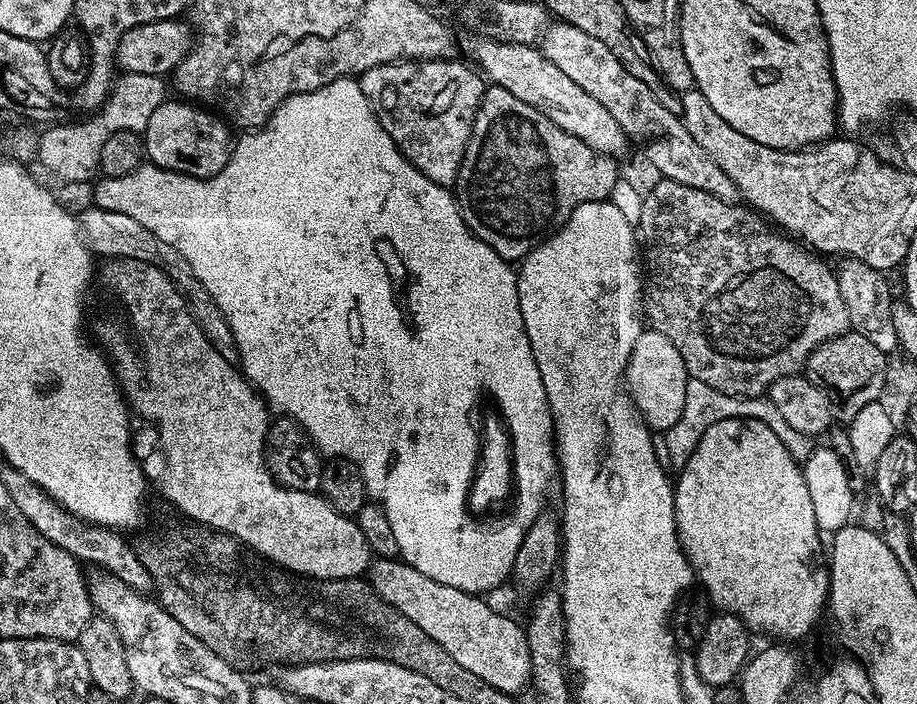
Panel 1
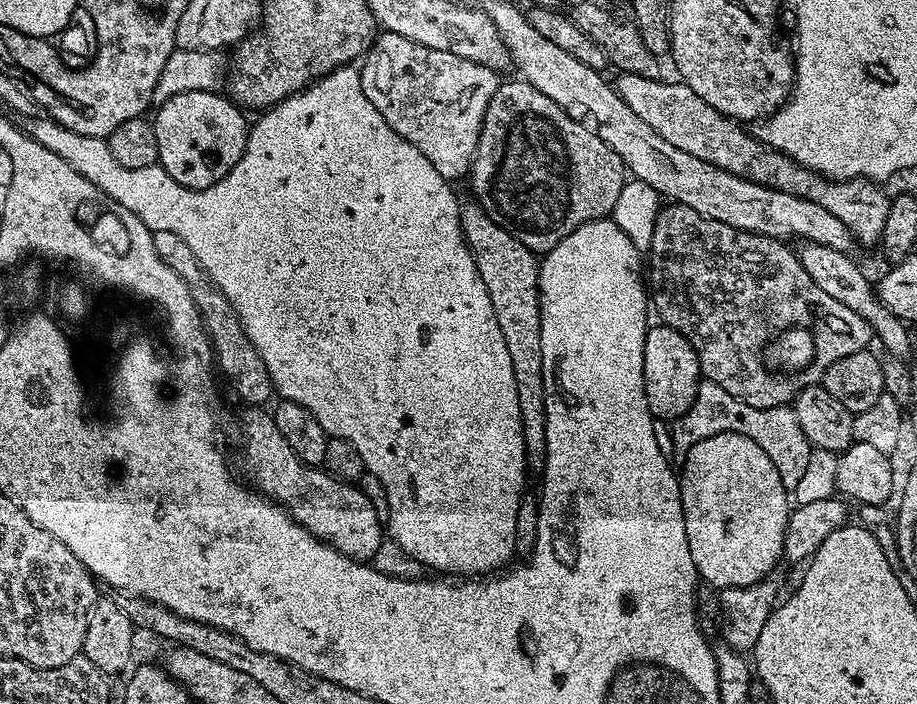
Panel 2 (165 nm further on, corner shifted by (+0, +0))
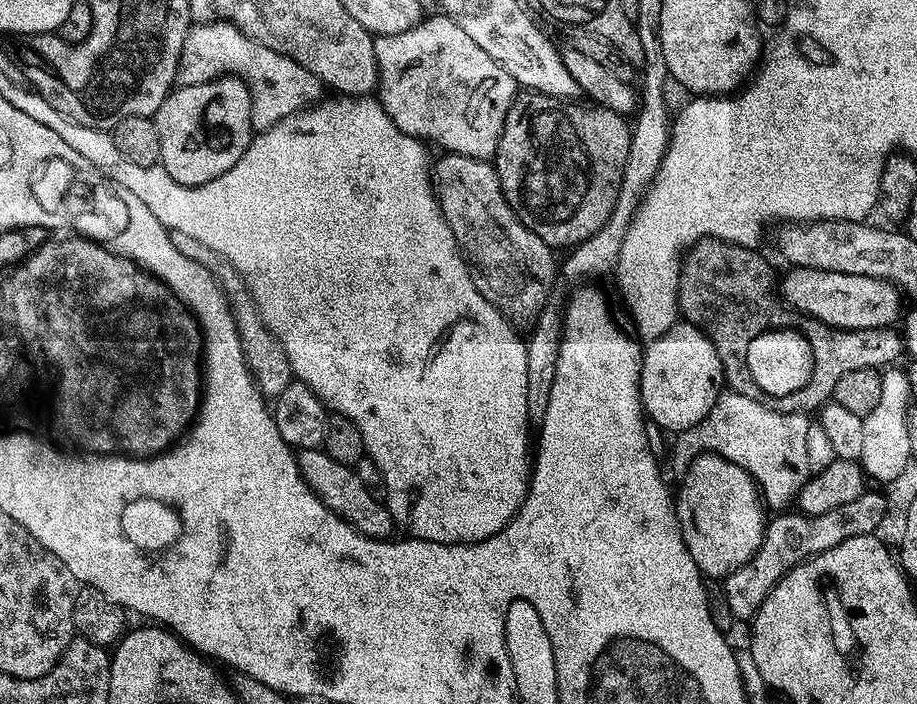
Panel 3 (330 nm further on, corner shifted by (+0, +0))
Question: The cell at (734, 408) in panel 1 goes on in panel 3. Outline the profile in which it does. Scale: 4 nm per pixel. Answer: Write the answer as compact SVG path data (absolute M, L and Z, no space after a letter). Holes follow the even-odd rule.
M724 390L702 422L690 426L690 430L675 433L673 440L676 441L670 444L672 468L676 474L682 474L699 456L712 452L746 470L756 481L763 503L769 509L784 510L795 501L810 475L806 458L809 423L809 417L803 412L770 410L762 406L762 402L754 402L754 398Z

